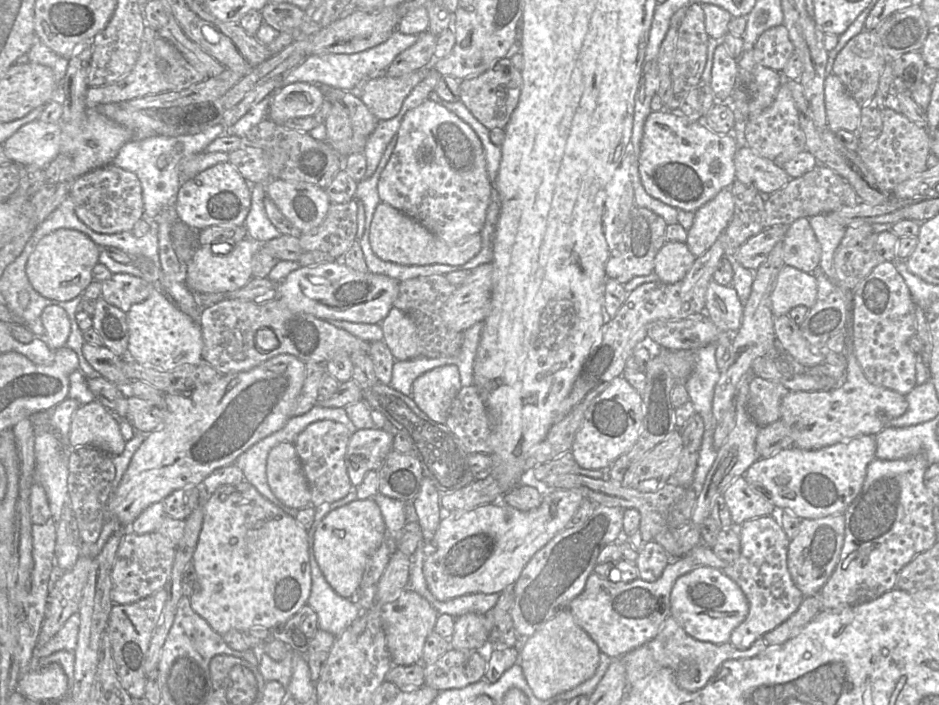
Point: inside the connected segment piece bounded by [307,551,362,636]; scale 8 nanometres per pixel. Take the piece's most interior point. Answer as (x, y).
(335, 613)

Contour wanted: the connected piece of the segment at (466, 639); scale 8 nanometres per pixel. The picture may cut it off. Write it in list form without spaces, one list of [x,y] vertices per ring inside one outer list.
[[[467,613],[454,618],[454,631],[450,647],[459,651],[477,651],[488,641],[491,620],[487,616]]]

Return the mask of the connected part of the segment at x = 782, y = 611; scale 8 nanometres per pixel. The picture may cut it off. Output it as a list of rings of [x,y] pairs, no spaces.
[[[763,516],[745,521],[740,525],[739,534],[740,556],[723,568],[723,573],[739,586],[748,601],[747,617],[732,631],[729,639],[732,646],[744,650],[785,622],[797,611],[804,597],[788,571],[790,539],[775,518]]]

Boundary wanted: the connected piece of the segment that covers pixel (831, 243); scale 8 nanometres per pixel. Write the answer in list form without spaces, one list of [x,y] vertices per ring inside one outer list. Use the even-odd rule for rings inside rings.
[[[831,214],[812,216],[808,220],[821,246],[821,259],[818,267],[822,269],[832,284],[837,286],[833,256],[845,233],[845,227],[834,219]]]

